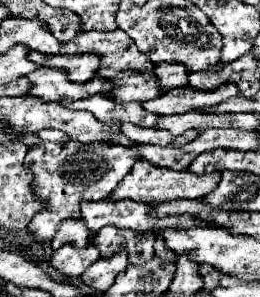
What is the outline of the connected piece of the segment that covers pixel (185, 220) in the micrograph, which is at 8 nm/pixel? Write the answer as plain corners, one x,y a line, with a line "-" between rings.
131,199
123,201
91,201
81,205
81,215
89,227
91,233
97,233
105,225
113,225
119,229
133,229
133,231
151,231
151,229
165,229
165,227
179,227
187,229
193,225
203,225
201,221
193,219
191,215
179,215
179,217
165,217
157,219
151,217
151,205
135,203

